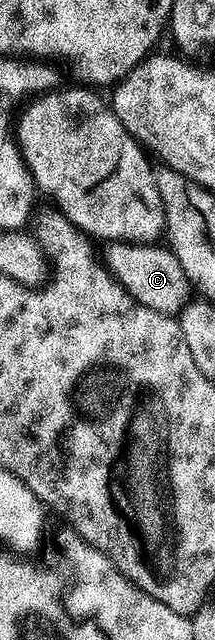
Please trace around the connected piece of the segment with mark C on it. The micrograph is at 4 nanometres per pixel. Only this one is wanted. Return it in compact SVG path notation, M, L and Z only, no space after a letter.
M109 242L104 245L103 264L140 304L165 316L176 317L191 299L191 283L183 266L168 247L156 248L153 242Z

